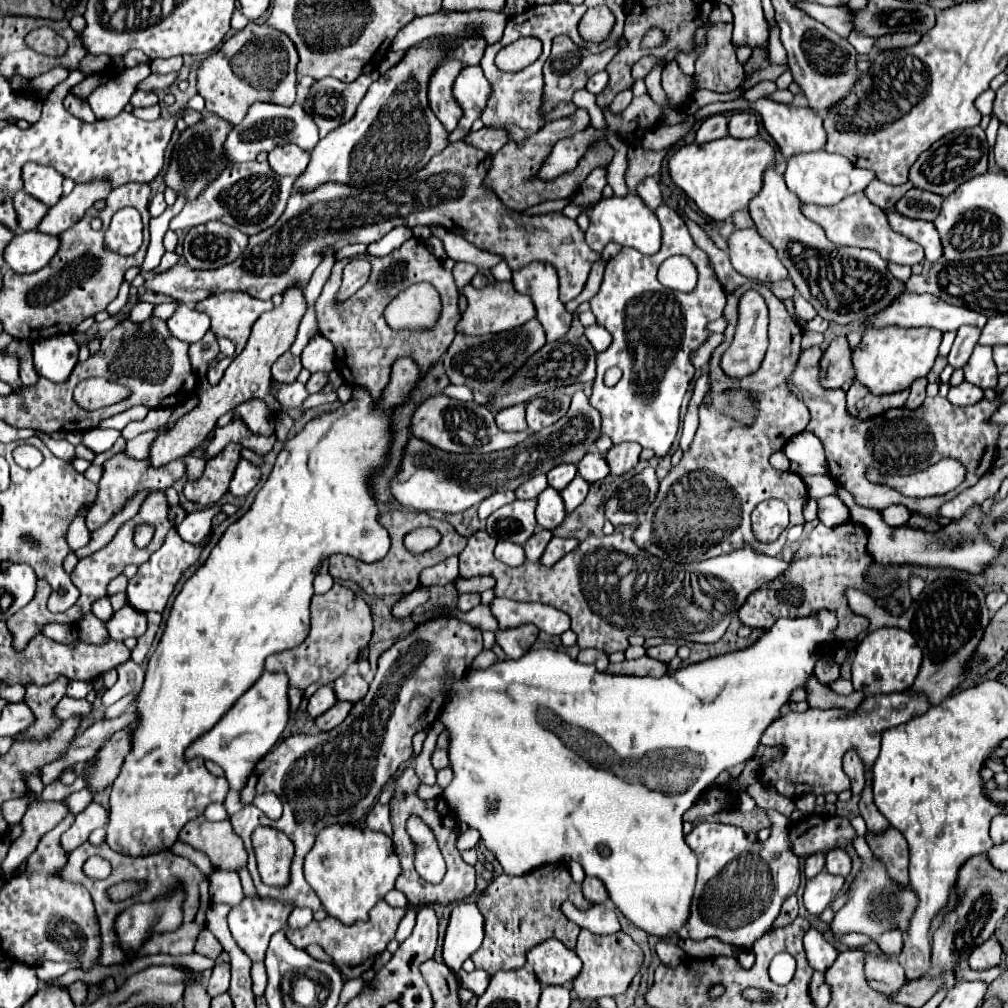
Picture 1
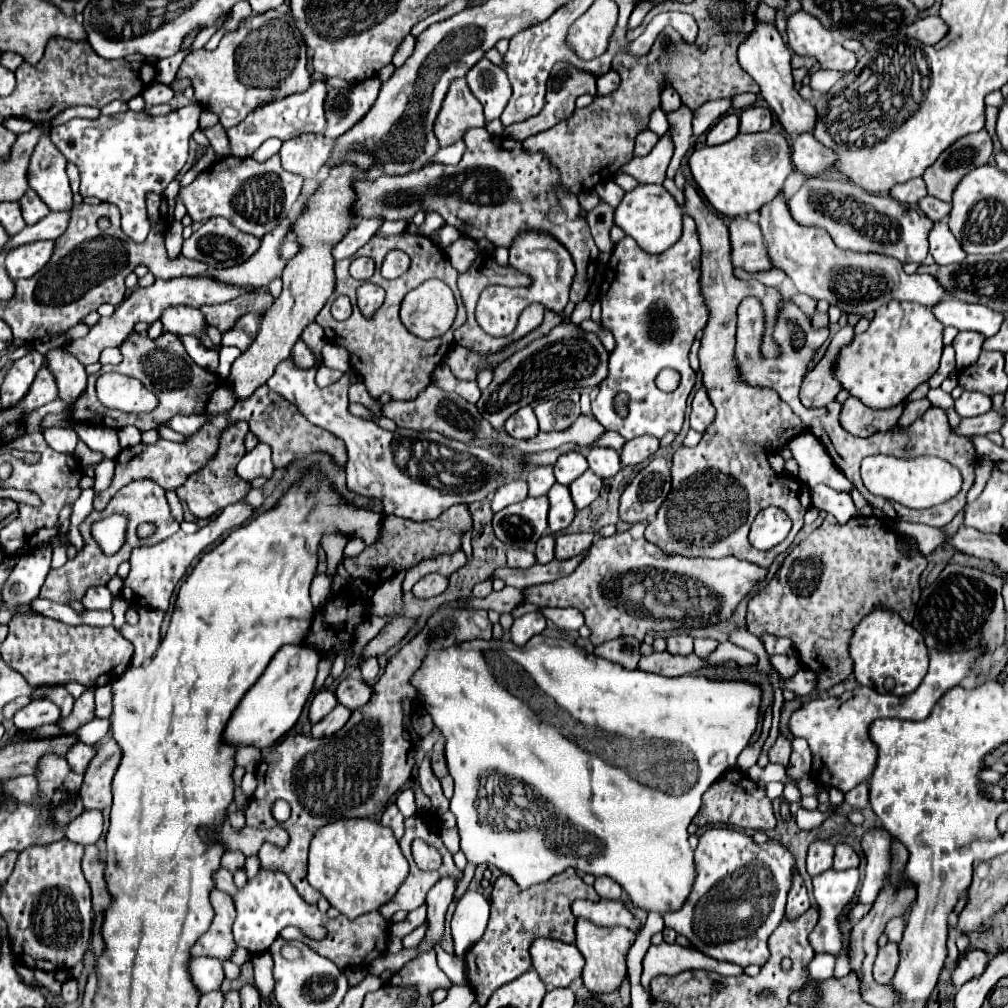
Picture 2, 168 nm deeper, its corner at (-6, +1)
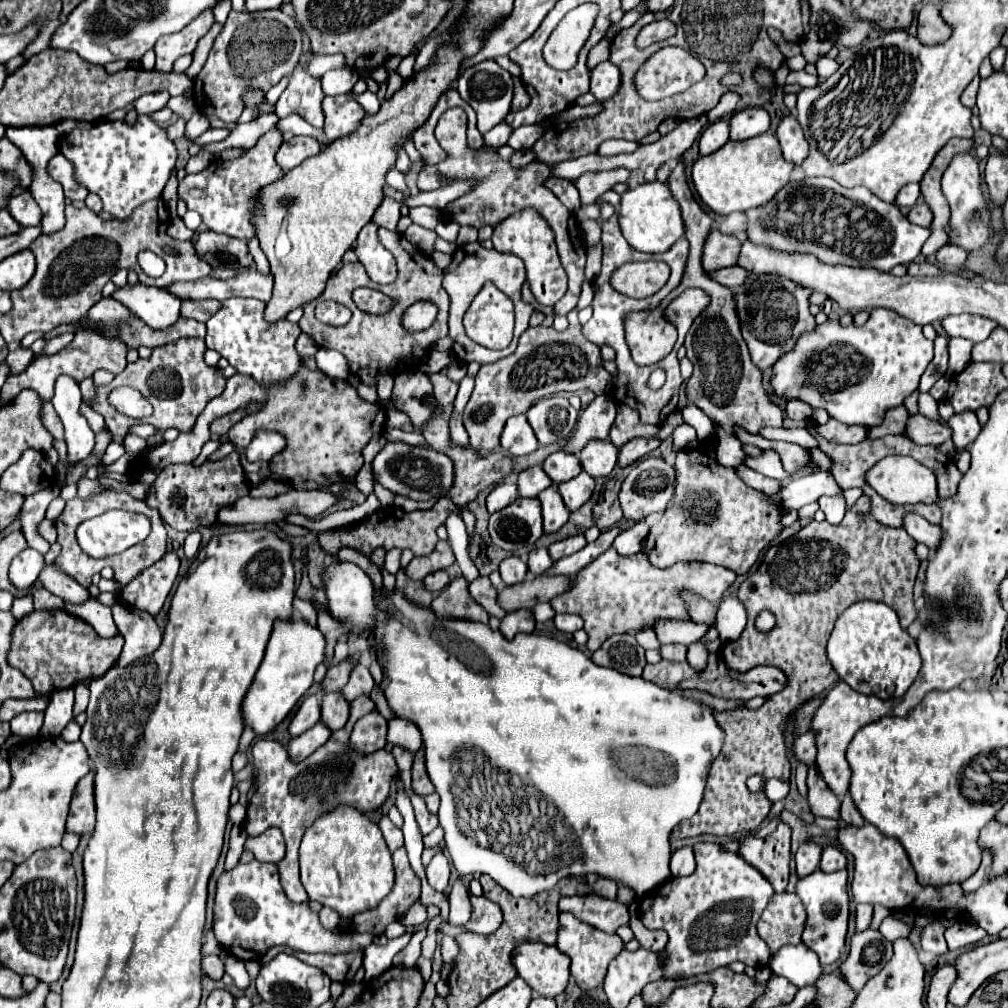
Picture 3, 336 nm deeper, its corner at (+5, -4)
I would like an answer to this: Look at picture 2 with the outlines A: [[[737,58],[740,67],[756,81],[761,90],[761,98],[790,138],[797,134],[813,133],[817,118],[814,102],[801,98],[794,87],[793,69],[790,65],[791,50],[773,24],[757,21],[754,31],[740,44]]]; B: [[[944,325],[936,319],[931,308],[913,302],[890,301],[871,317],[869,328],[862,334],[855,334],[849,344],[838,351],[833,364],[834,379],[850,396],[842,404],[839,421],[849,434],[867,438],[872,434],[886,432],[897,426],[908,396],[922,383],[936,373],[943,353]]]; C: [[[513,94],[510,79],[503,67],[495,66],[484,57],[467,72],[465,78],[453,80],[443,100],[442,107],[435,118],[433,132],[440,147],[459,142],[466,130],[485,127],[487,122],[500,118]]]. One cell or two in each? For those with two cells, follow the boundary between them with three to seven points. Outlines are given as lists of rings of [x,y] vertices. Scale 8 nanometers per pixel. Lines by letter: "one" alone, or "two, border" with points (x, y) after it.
A: one
B: two, border (850, 396), (857, 397), (867, 407), (873, 409), (886, 409), (899, 403), (904, 403)
C: two, border (465, 78), (469, 90), (481, 104), (486, 123)

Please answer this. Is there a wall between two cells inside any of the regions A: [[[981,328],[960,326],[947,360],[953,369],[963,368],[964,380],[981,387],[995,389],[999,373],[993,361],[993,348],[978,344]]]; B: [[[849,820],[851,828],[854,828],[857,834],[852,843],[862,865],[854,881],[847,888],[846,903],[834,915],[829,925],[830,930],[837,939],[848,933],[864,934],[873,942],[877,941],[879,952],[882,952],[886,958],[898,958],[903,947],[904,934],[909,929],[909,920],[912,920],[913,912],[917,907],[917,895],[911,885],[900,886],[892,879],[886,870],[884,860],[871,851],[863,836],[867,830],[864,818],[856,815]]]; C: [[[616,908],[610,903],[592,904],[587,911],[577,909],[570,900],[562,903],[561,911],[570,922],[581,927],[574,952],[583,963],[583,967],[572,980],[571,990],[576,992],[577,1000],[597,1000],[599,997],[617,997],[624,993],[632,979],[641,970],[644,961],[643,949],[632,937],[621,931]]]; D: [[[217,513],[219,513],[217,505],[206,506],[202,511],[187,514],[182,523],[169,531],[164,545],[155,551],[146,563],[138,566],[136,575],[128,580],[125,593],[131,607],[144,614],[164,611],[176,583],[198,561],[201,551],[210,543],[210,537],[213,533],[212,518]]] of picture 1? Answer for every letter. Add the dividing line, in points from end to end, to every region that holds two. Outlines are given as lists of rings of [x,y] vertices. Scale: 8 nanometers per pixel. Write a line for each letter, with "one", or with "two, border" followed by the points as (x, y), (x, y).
A: two, border (977, 343), (973, 347), (963, 368)
B: two, border (903, 935), (897, 929), (892, 929), (885, 931), (877, 940)
C: two, border (581, 929), (585, 928), (598, 935), (607, 935), (620, 930)
D: two, border (175, 528), (175, 531), (183, 540), (202, 549)

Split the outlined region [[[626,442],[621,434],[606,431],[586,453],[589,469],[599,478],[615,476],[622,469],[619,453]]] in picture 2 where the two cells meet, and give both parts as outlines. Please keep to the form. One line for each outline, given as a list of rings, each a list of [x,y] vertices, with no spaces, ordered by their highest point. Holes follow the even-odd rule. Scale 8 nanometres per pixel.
[[[606,431],[605,435],[602,435],[601,438],[595,442],[593,447],[610,447],[614,448],[616,452],[621,453],[622,447],[624,447],[624,443],[626,442],[626,439],[621,434],[614,433],[613,431]]]
[[[591,447],[586,453],[589,469],[599,478],[608,479],[615,476],[621,469],[619,453],[610,447]]]

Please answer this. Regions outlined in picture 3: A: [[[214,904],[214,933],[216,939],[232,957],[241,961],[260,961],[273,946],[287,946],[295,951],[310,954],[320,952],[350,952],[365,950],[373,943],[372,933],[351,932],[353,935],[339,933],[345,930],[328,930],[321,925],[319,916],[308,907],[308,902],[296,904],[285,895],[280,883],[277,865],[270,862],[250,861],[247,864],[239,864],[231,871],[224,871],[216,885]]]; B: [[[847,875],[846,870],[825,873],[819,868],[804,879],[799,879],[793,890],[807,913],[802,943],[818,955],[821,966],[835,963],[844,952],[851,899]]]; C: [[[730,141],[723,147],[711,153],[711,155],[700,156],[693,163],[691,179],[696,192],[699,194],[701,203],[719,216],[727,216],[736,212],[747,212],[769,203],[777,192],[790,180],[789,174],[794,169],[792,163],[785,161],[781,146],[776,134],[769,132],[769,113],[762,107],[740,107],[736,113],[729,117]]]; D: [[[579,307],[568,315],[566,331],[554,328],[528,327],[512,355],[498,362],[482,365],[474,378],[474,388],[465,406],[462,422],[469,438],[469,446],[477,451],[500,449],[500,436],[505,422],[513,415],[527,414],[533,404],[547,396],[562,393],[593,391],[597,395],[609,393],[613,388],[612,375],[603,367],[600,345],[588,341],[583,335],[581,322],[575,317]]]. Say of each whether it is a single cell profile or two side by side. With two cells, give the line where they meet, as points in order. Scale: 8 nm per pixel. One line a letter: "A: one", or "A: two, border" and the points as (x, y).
A: one
B: one
C: two, border (768, 131), (742, 140), (730, 140)
D: one

